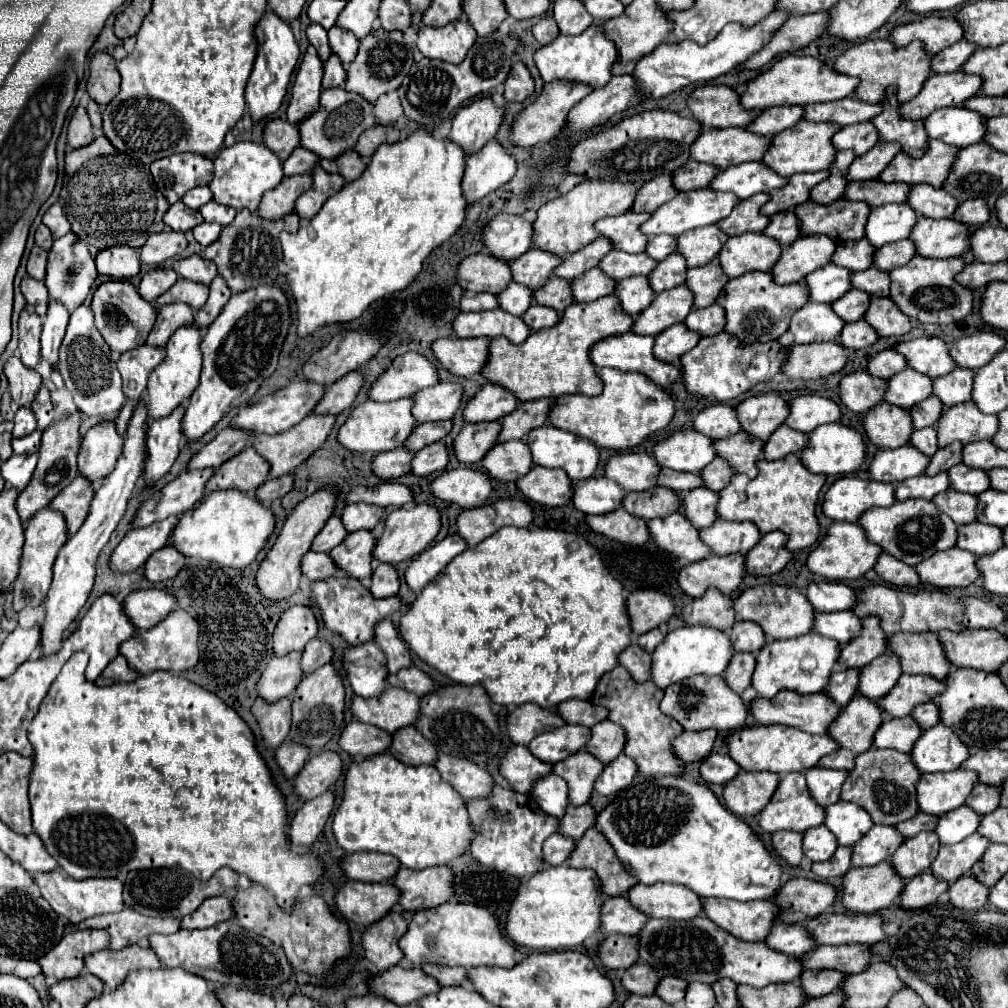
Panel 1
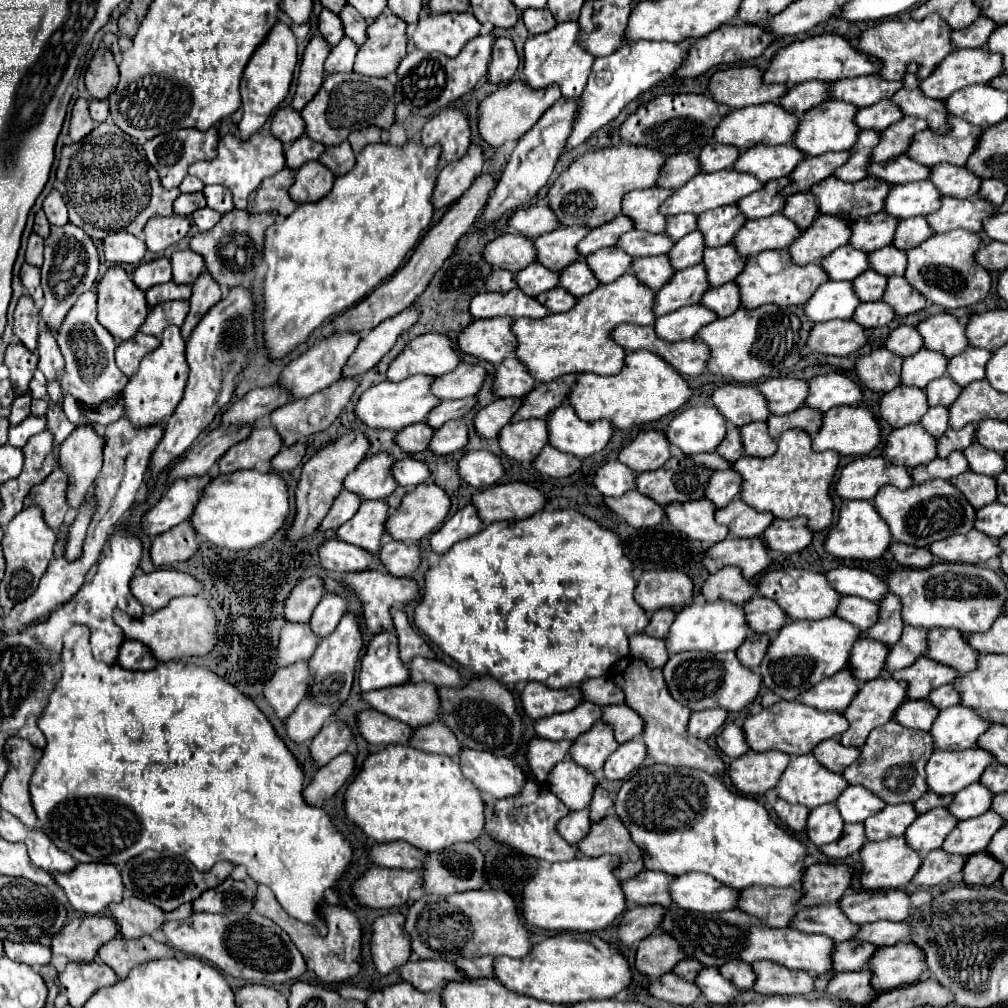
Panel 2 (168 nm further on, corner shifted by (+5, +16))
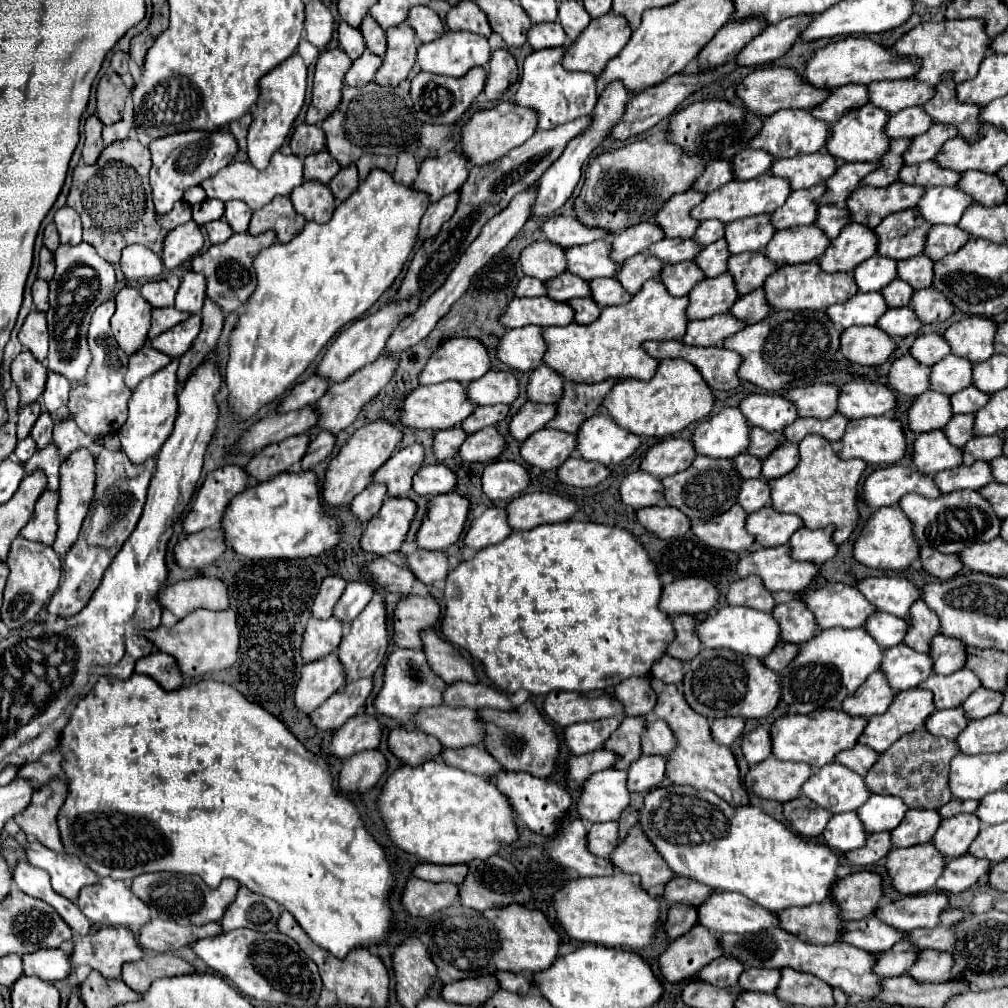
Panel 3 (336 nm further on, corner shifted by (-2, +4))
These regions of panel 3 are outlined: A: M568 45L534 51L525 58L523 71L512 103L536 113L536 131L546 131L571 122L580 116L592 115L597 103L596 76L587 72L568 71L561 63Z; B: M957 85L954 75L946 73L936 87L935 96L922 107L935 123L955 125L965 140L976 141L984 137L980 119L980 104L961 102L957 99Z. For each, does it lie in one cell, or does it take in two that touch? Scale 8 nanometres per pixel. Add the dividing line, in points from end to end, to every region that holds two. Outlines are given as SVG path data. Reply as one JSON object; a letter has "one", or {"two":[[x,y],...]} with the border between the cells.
{"A":"one","B":"one"}

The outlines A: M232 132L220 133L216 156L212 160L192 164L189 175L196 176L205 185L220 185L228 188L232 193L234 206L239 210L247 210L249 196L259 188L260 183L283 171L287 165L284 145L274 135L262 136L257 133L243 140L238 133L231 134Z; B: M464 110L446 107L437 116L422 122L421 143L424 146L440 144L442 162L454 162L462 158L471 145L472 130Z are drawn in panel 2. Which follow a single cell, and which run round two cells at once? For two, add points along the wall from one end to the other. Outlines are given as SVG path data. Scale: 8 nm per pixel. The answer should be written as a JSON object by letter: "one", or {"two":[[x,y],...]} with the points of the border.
{"A":"one","B":"one"}

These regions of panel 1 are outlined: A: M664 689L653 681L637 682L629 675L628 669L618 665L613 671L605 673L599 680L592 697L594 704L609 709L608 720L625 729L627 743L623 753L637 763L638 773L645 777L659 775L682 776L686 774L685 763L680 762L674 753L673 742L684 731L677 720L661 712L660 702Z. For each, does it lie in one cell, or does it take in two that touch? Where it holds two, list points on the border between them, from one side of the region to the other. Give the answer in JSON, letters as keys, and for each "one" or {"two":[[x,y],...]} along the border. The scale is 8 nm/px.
{"A":"one"}

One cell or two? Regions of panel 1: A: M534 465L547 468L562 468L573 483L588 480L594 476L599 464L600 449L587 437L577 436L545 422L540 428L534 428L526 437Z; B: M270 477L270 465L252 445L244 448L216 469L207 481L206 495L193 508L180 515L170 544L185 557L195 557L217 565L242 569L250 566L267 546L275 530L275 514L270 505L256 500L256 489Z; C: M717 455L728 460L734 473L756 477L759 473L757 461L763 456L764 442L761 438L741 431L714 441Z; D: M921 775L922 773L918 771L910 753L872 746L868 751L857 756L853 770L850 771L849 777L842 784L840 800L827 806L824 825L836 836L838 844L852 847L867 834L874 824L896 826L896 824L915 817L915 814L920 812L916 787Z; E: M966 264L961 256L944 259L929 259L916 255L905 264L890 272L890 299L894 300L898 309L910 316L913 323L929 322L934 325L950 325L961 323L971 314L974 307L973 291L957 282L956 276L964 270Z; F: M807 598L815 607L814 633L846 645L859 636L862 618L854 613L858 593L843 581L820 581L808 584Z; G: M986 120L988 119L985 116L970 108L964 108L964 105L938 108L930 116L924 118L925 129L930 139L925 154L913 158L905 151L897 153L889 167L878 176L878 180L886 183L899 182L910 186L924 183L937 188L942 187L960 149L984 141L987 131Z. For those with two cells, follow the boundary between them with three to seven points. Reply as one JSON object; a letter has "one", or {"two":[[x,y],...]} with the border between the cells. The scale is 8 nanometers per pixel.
{"A":"one","B":{"two":[[254,492],[228,488],[208,491],[206,493]]},"C":"one","D":{"two":[[840,799],[853,801],[862,807],[874,823]]},"E":"one","F":{"two":[[853,611],[845,609],[816,613]]},"G":{"two":[[930,139],[942,139],[959,149]]}}

